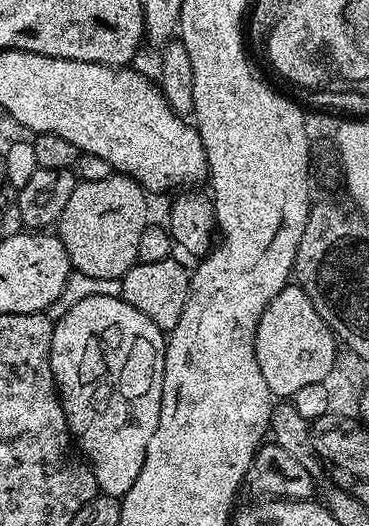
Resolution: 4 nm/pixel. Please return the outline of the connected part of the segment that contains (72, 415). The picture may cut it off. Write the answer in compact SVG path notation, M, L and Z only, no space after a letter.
M116 295L84 297L84 301L76 301L76 305L54 323L50 338L50 368L58 398L62 401L66 430L96 477L99 492L103 495L124 496L128 489L132 489L132 481L140 477L148 441L152 441L152 433L156 433L160 421L166 340L163 331L152 325L140 309L132 309L132 305Z

